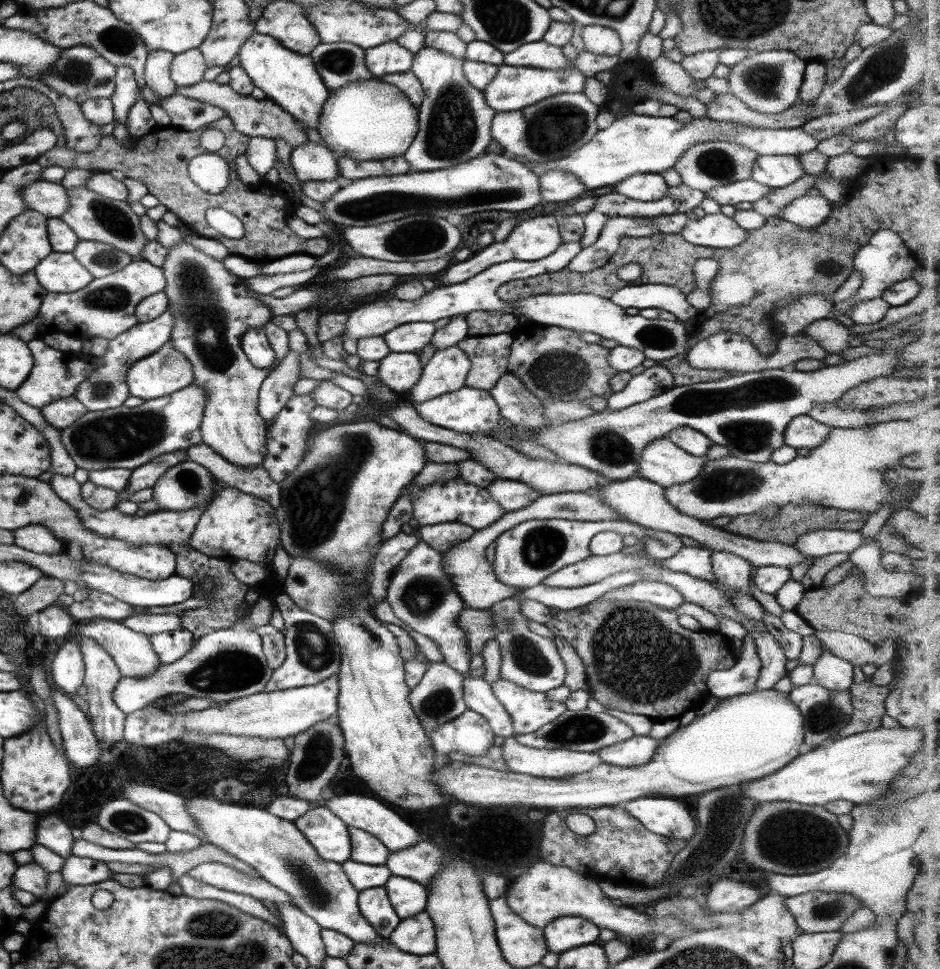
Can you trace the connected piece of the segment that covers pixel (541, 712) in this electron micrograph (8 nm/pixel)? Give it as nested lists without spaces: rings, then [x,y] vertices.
[[[500,676],[491,683],[493,694],[512,718],[515,735],[531,734],[556,720],[567,710],[564,703],[517,686]]]

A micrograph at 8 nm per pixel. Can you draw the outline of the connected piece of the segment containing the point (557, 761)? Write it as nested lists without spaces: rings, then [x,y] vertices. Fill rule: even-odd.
[[[515,735],[505,737],[502,755],[512,772],[540,778],[562,778],[584,773],[600,764],[600,758],[592,752],[572,750],[539,750],[523,746]]]

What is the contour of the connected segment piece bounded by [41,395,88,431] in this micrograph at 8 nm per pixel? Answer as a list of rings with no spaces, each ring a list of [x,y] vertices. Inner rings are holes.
[[[74,395],[54,400],[41,408],[42,416],[48,424],[62,430],[84,416],[88,408]]]

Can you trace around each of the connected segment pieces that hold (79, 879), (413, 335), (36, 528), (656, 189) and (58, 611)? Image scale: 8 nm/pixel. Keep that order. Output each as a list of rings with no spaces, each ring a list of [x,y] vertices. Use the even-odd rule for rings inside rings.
[[[69,856],[60,870],[61,880],[72,885],[89,885],[112,879],[114,872],[102,861]]]
[[[412,322],[401,324],[387,332],[383,338],[389,350],[394,353],[412,352],[421,350],[428,345],[436,332],[434,323]]]
[[[32,524],[24,526],[18,530],[13,531],[14,544],[40,554],[56,554],[66,549],[65,543],[58,540],[52,530],[40,524]]]
[[[661,173],[634,174],[615,185],[616,193],[644,203],[664,198],[668,187]]]
[[[55,603],[44,610],[40,610],[40,634],[46,638],[53,638],[59,642],[73,636],[76,620],[65,606]]]

